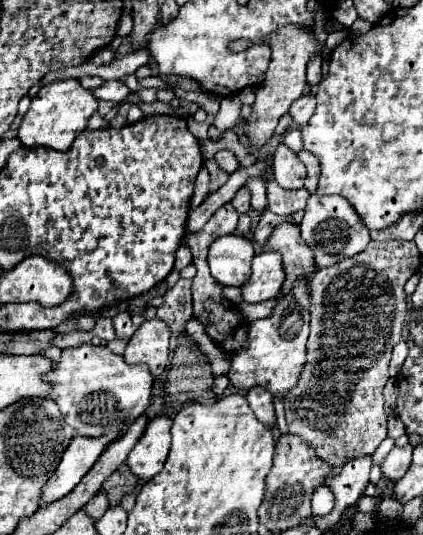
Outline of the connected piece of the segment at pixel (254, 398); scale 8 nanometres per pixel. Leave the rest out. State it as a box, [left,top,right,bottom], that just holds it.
[245,386,275,426]

